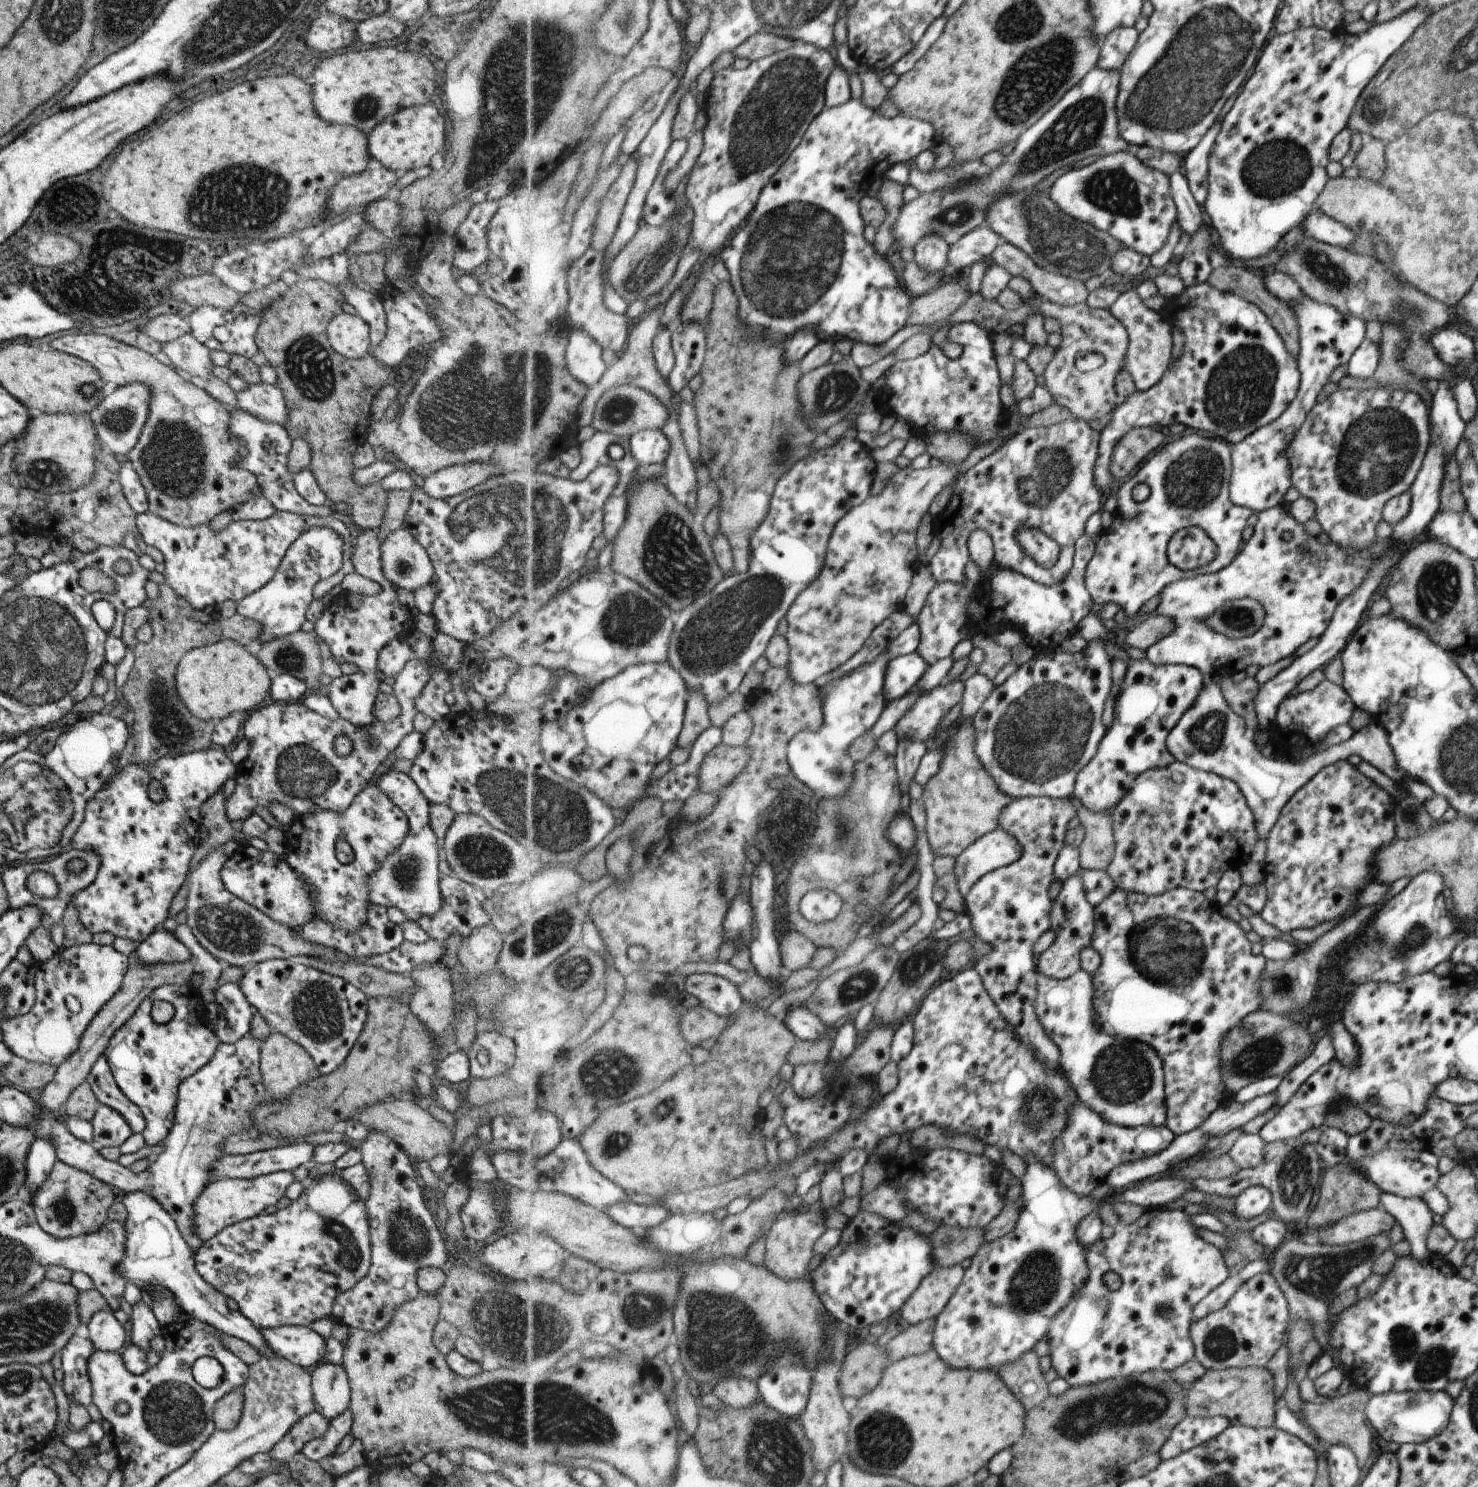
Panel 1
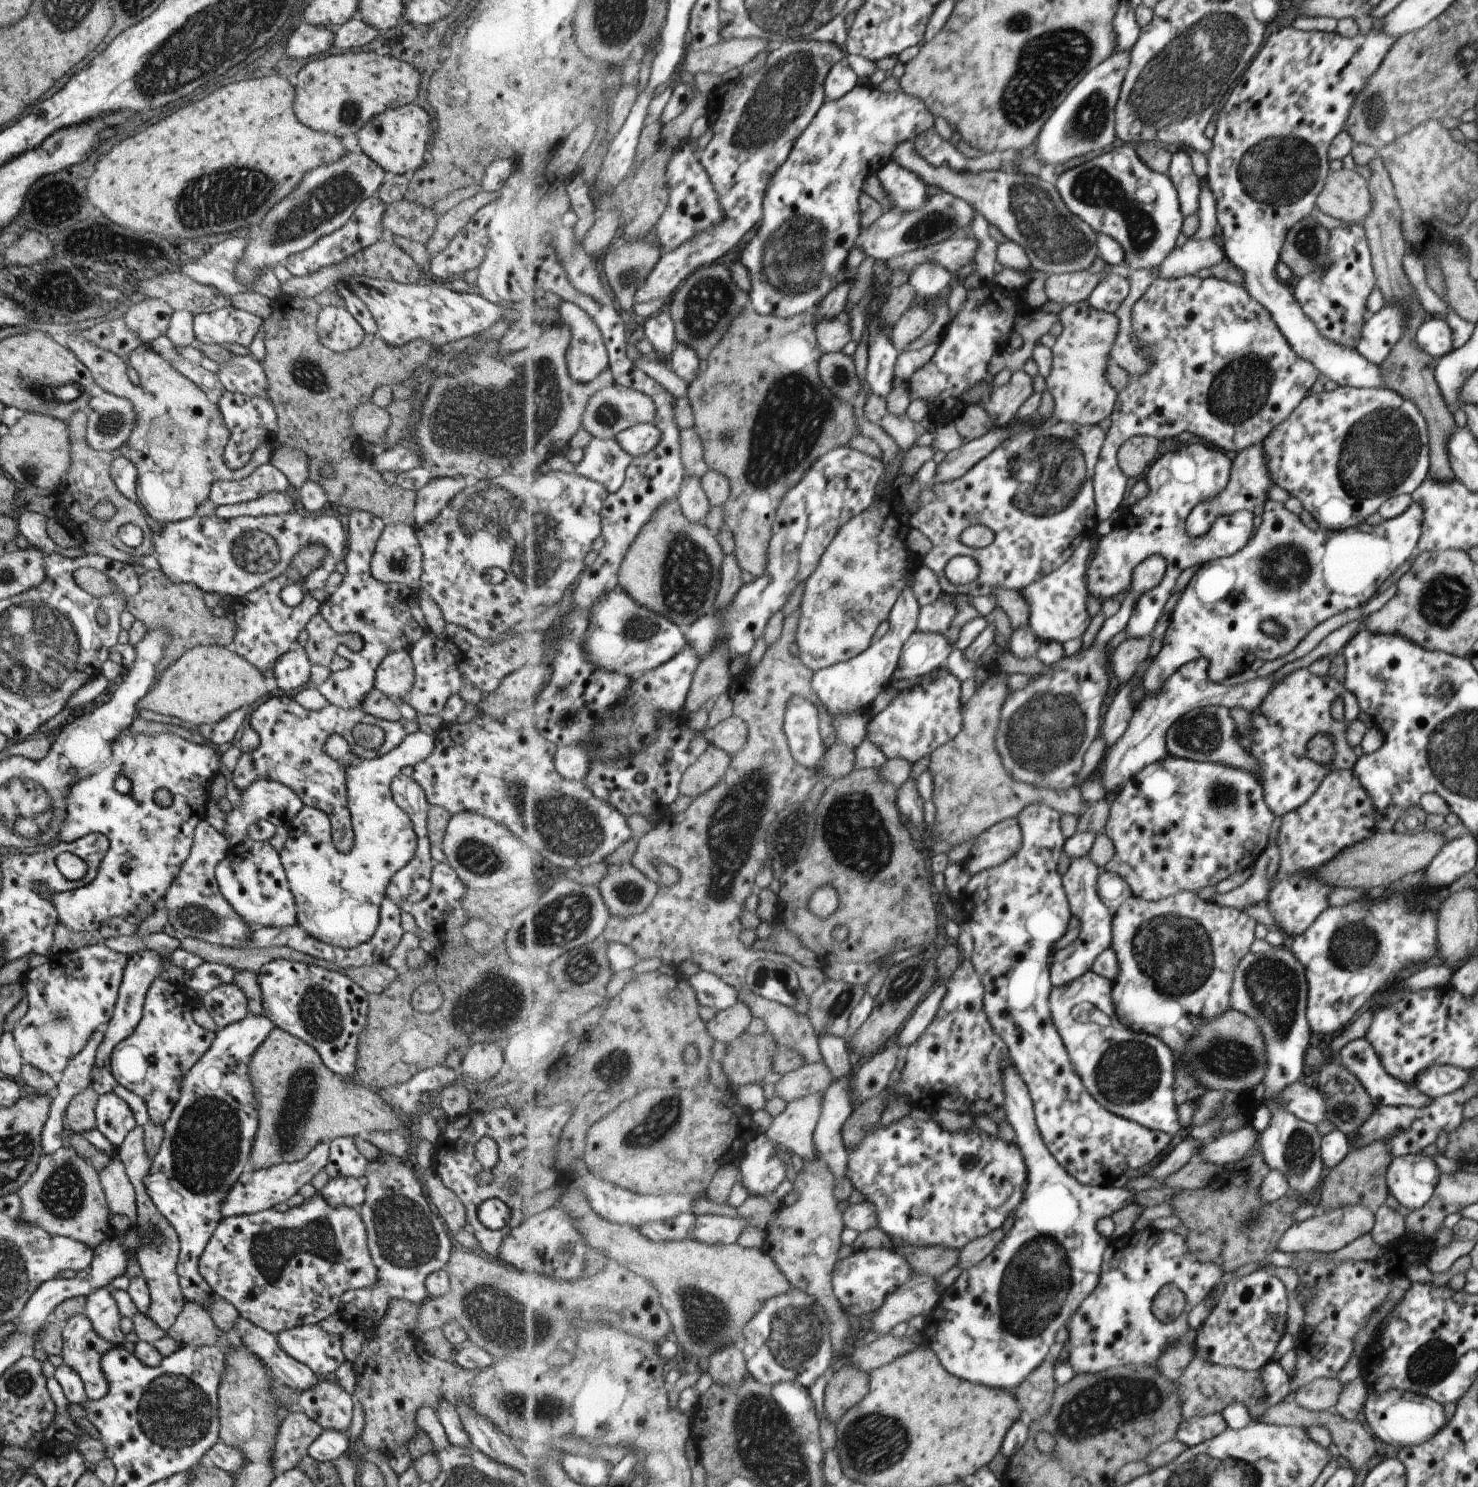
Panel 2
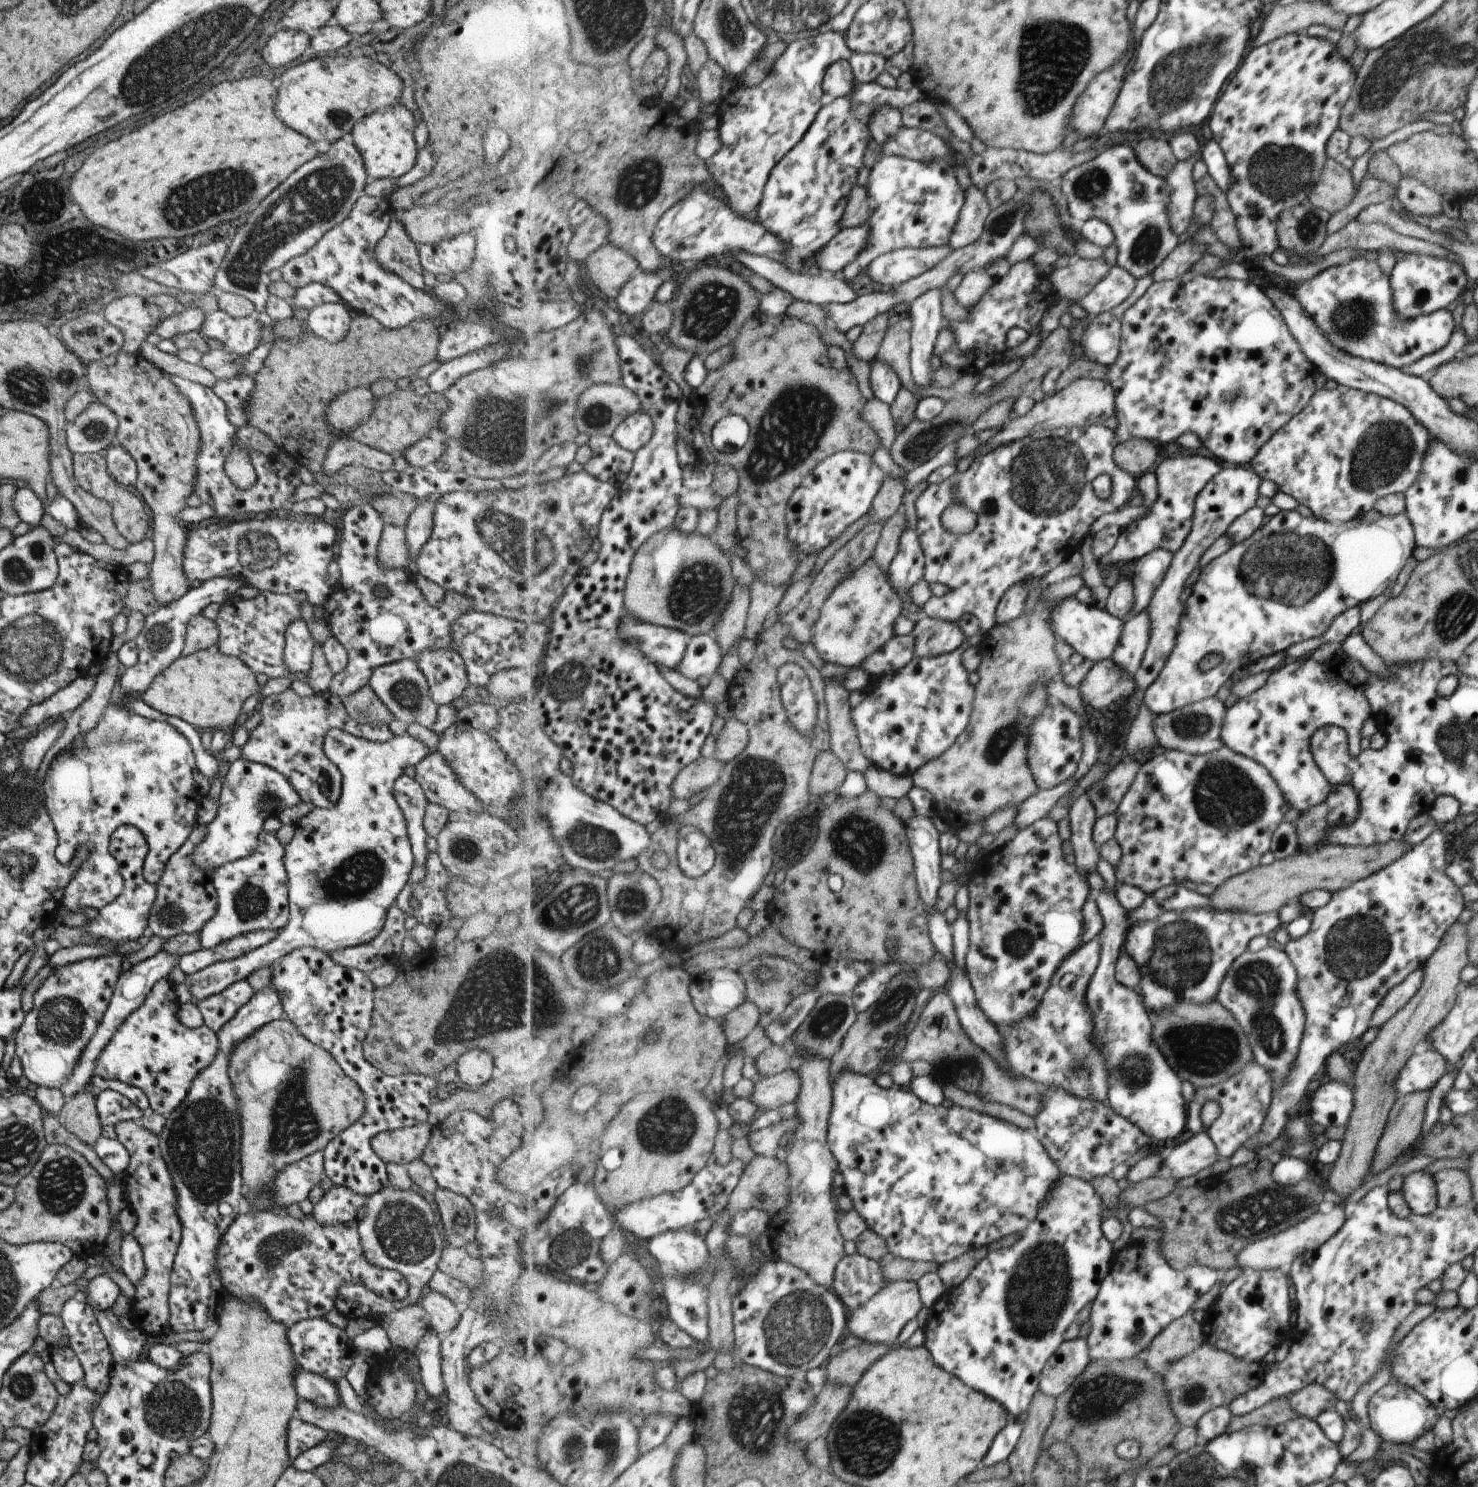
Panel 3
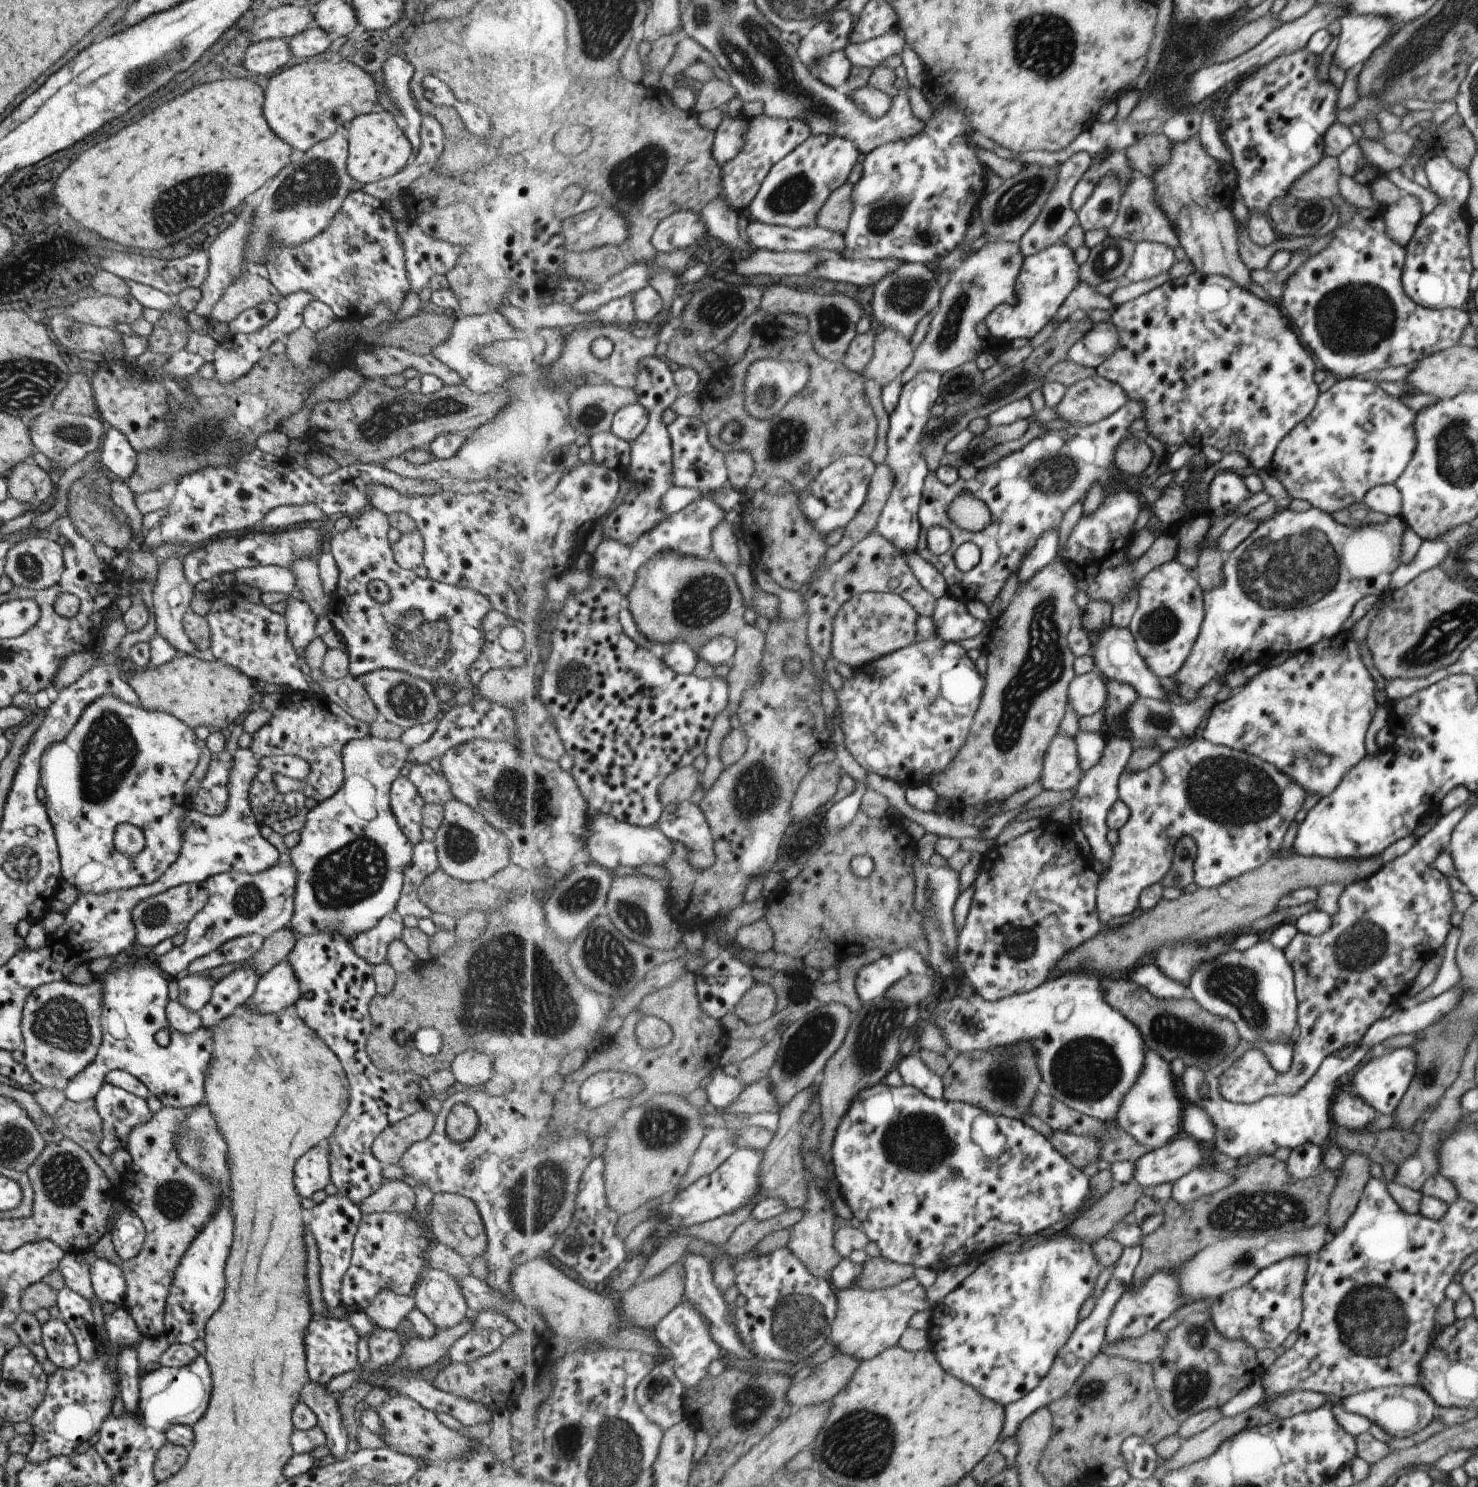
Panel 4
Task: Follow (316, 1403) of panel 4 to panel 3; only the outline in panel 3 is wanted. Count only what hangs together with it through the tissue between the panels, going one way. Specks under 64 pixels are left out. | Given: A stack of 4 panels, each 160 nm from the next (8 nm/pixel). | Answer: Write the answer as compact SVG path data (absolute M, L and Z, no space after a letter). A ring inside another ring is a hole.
M297 1366L294 1370L293 1386L299 1399L303 1399L320 1407L334 1407L339 1402L334 1382L325 1380L318 1374L306 1371Z

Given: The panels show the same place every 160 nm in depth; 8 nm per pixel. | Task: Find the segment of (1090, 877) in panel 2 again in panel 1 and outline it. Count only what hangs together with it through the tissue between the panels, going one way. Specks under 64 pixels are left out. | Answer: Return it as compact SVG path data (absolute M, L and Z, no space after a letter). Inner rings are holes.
M1079 872L1065 882L1054 899L1051 929L1058 933L1058 937L1037 958L1038 970L1052 979L1069 979L1081 969L1080 952L1085 947L1092 947L1093 933L1096 932L1096 906L1089 902Z

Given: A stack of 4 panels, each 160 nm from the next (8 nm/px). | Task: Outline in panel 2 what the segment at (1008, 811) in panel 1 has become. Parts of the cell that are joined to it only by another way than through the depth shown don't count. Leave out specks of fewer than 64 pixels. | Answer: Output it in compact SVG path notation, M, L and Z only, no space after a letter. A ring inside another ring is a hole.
M1046 804L1029 805L1019 816L1024 832L1024 842L1018 854L1007 863L985 869L970 878L964 893L967 904L973 908L965 924L972 939L974 950L972 963L986 988L984 1007L990 1021L1005 1039L1016 1062L1017 1070L1026 1082L1034 1100L1036 1121L1045 1144L1053 1156L1069 1174L1085 1185L1107 1186L1129 1170L1139 1170L1151 1164L1171 1146L1173 1135L1165 1131L1151 1130L1141 1123L1123 1118L1107 1110L1085 1088L1084 1082L1073 1068L1072 1059L1053 1020L1050 1000L1054 989L1051 973L1053 944L1061 940L1073 916L1064 889L1064 877L1059 876L1057 866L1061 862L1064 844L1068 840L1061 830L1061 812Z

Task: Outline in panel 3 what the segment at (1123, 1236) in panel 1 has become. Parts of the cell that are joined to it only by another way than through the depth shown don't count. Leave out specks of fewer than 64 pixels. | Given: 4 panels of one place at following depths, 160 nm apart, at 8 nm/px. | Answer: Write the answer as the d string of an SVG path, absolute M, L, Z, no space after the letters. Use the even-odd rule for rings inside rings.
M1153 1240L1147 1243L1129 1241L1115 1253L1111 1267L1112 1269L1109 1271L1107 1278L1103 1280L1100 1293L1090 1310L1090 1333L1087 1338L1092 1361L1129 1360L1129 1358L1143 1356L1149 1350L1152 1342L1172 1322L1189 1314L1193 1300L1197 1296L1201 1296L1203 1292L1207 1292L1217 1278L1215 1268L1210 1269L1202 1265L1191 1265L1188 1268L1177 1270L1162 1253L1161 1240Z

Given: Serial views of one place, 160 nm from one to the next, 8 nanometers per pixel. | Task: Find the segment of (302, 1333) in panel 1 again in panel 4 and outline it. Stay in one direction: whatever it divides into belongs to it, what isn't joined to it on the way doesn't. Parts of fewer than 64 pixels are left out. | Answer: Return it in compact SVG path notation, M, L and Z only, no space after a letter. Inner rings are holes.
M313 1316L302 1334L308 1380L325 1385L333 1377L359 1368L355 1357L358 1340L358 1334L347 1320Z

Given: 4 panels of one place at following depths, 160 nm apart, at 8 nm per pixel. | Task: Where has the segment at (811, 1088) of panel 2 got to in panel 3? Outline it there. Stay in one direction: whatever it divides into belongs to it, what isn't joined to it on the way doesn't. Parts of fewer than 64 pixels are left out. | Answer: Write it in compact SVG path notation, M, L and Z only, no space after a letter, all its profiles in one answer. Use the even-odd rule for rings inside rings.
M797 1069L759 1080L752 1096L751 1102L766 1111L781 1108L783 1104L797 1103L802 1091L802 1076Z

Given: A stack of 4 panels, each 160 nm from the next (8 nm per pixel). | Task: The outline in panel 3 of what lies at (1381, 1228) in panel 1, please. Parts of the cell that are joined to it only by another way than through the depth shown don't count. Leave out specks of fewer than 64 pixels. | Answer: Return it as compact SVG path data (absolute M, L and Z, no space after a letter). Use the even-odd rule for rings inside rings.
M1335 1204L1330 1212L1309 1215L1309 1218L1301 1219L1301 1222L1296 1222L1279 1234L1269 1235L1269 1238L1264 1238L1245 1246L1236 1255L1236 1260L1232 1266L1239 1267L1242 1273L1261 1271L1263 1269L1288 1268L1295 1258L1301 1256L1304 1252L1319 1249L1328 1238L1331 1238L1340 1230L1345 1221L1343 1205Z

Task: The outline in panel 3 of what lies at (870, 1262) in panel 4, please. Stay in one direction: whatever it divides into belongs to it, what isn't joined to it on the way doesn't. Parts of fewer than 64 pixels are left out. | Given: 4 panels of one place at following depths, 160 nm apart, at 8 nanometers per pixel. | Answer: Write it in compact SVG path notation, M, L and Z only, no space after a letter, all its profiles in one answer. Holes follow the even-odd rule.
M891 1252L881 1260L881 1264L884 1268L887 1283L895 1281L918 1281L927 1273L940 1272L942 1266L936 1262L904 1259L903 1257L895 1256Z

